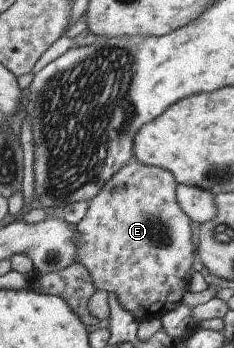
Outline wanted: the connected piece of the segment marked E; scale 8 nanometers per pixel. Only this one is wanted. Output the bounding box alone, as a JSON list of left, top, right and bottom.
[75,160,195,323]

